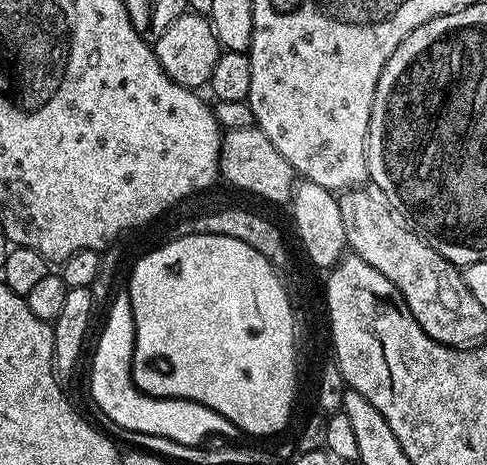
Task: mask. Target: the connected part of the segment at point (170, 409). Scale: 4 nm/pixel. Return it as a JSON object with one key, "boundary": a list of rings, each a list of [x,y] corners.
{"boundary":[[[122,288],[114,296],[108,310],[108,318],[98,338],[90,362],[90,396],[99,410],[112,423],[116,424],[119,427],[118,429],[125,432],[156,434],[157,437],[171,438],[171,440],[185,445],[201,445],[207,441],[205,439],[208,436],[214,433],[230,438],[239,435],[239,430],[232,421],[202,403],[174,397],[150,396],[146,392],[140,391],[133,378],[134,342],[135,324],[131,310],[131,298],[129,291]]]}

